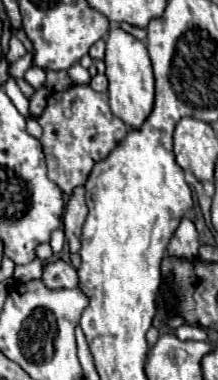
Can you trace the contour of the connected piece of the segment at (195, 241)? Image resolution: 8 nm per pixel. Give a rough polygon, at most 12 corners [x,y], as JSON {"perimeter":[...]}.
{"perimeter":[[187,217],[173,233],[167,253],[195,257],[199,233]]}

